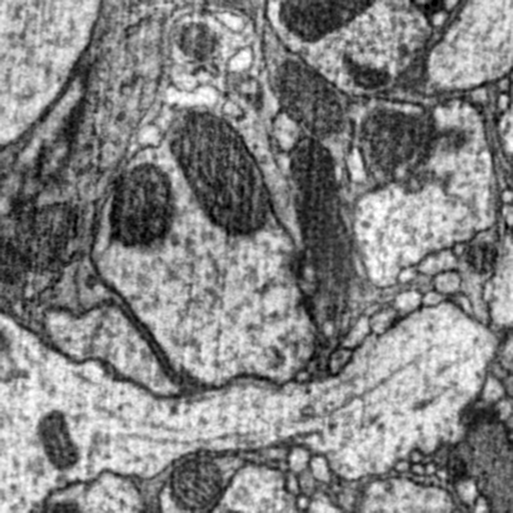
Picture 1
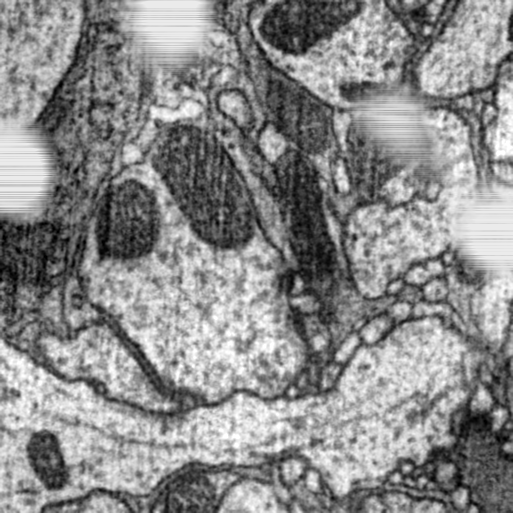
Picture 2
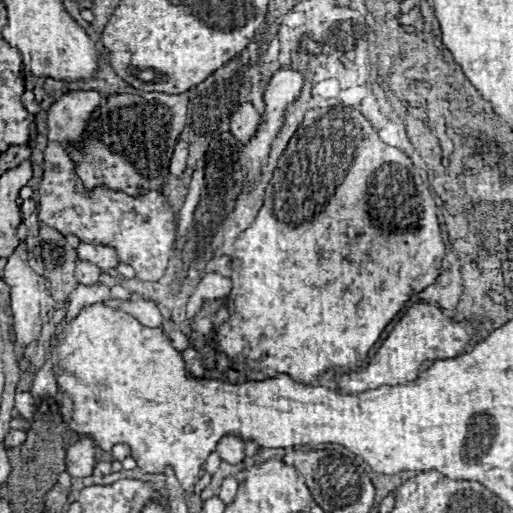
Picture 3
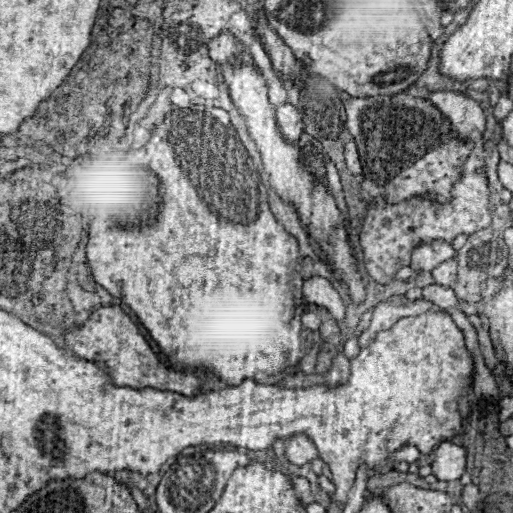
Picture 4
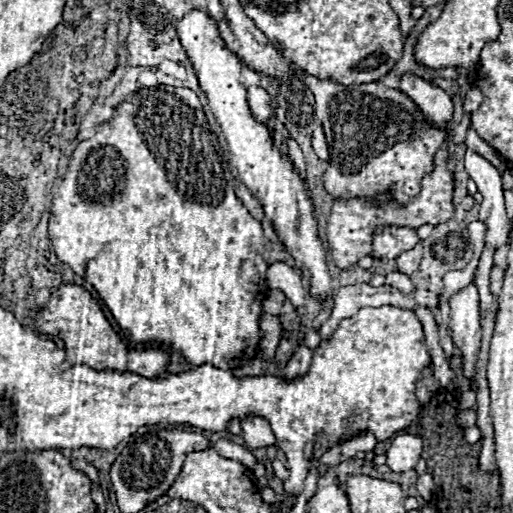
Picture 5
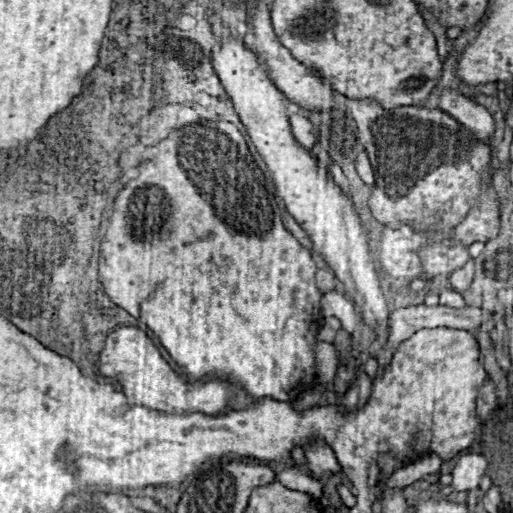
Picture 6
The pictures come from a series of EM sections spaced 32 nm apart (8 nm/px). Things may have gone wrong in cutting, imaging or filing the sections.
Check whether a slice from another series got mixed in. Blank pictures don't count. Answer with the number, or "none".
none

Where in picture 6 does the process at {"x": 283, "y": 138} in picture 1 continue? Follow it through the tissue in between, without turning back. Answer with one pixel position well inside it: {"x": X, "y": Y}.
{"x": 305, "y": 130}

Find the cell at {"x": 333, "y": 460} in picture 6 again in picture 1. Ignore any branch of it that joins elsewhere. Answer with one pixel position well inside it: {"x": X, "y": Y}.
{"x": 299, "y": 458}

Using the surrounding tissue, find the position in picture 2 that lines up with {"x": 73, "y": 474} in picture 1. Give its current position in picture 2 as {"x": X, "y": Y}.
{"x": 67, "y": 493}

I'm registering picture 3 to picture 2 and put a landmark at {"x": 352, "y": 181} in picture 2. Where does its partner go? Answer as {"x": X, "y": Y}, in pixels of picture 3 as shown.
{"x": 167, "y": 165}

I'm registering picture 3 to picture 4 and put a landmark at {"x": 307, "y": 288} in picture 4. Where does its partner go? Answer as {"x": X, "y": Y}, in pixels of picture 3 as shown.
{"x": 224, "y": 285}

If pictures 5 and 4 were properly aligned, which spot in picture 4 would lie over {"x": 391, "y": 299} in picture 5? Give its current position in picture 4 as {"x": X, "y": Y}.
{"x": 429, "y": 309}

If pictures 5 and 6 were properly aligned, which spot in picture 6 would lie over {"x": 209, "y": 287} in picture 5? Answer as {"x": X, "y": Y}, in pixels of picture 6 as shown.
{"x": 263, "y": 320}

